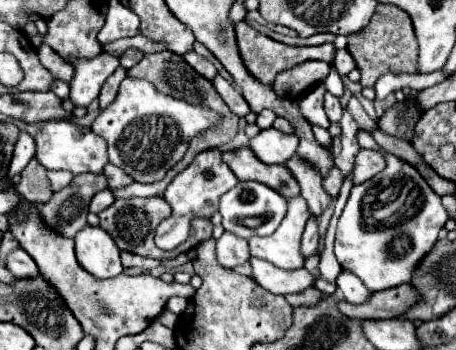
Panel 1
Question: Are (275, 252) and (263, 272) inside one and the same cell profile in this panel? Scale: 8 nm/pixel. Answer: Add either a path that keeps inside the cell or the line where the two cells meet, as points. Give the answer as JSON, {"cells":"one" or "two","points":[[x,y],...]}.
{"cells":"two","points":[[251,257],[263,259],[273,263],[276,267],[287,270],[304,267]]}

